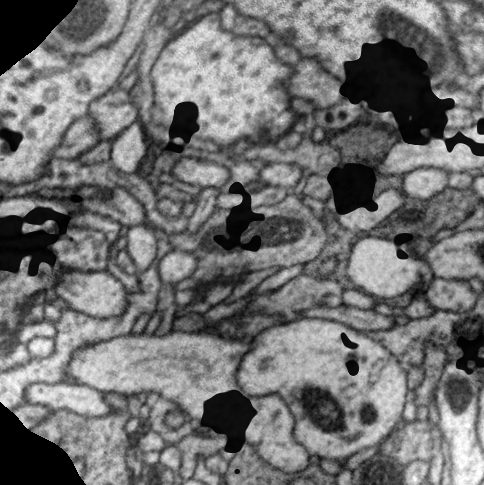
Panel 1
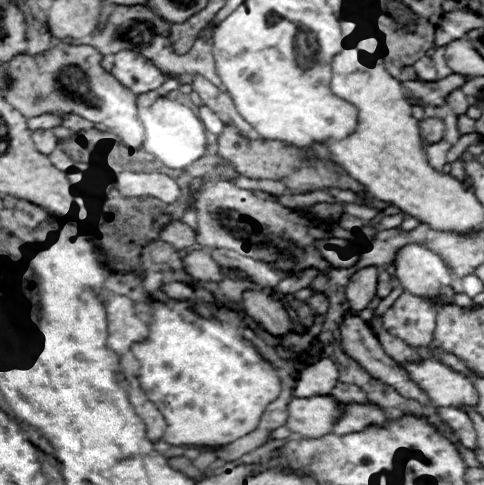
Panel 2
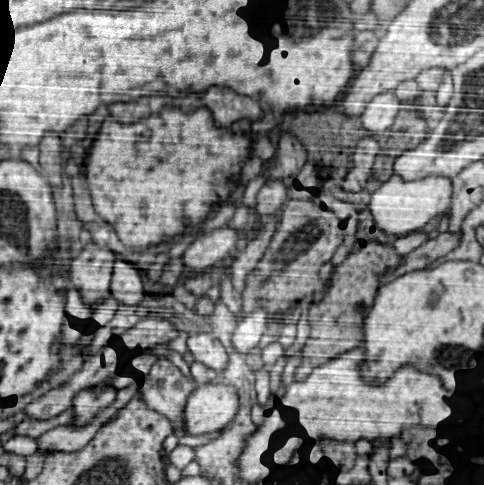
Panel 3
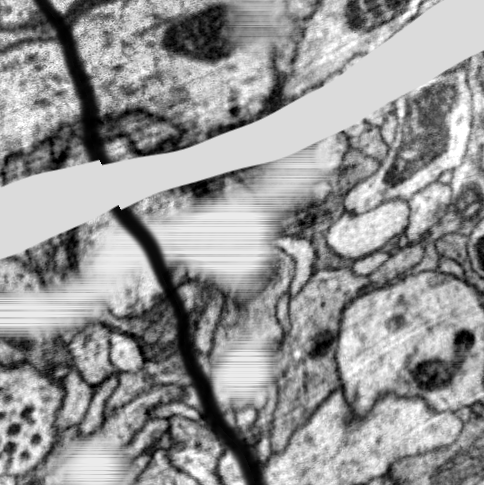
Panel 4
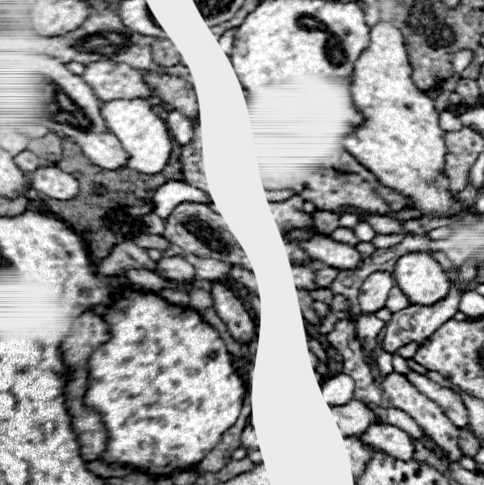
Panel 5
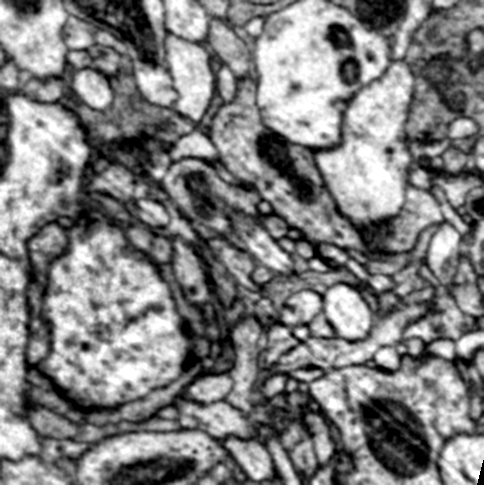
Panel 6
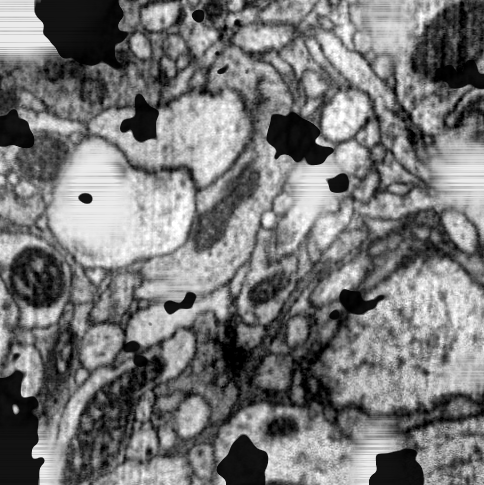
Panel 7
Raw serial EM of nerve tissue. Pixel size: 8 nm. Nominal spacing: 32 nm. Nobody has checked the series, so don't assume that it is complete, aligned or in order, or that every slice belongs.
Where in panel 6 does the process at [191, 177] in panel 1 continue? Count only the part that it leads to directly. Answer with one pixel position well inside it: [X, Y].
[191, 274]

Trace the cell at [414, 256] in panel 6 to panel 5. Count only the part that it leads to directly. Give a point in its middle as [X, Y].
[477, 171]

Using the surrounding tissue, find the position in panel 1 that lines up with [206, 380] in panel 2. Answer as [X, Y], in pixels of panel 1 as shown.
[216, 85]

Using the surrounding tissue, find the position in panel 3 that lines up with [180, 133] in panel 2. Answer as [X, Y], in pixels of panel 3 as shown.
[401, 212]

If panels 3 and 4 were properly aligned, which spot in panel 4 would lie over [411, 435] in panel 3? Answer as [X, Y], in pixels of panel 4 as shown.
[400, 469]

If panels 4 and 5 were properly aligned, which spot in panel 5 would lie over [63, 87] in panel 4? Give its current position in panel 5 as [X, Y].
[39, 469]

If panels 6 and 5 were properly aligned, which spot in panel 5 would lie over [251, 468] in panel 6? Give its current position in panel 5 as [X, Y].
[400, 454]

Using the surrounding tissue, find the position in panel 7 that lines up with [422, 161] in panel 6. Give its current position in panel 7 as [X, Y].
[184, 78]

